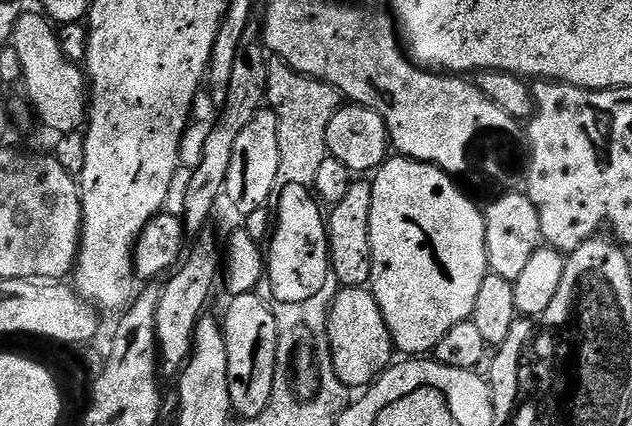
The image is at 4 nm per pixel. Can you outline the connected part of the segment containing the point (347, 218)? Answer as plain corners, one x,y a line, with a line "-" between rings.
353,181
346,189
342,201
331,204
326,215
328,229
328,261
331,278
341,288
367,288
372,281
372,250
370,249
370,201
372,200
371,182

